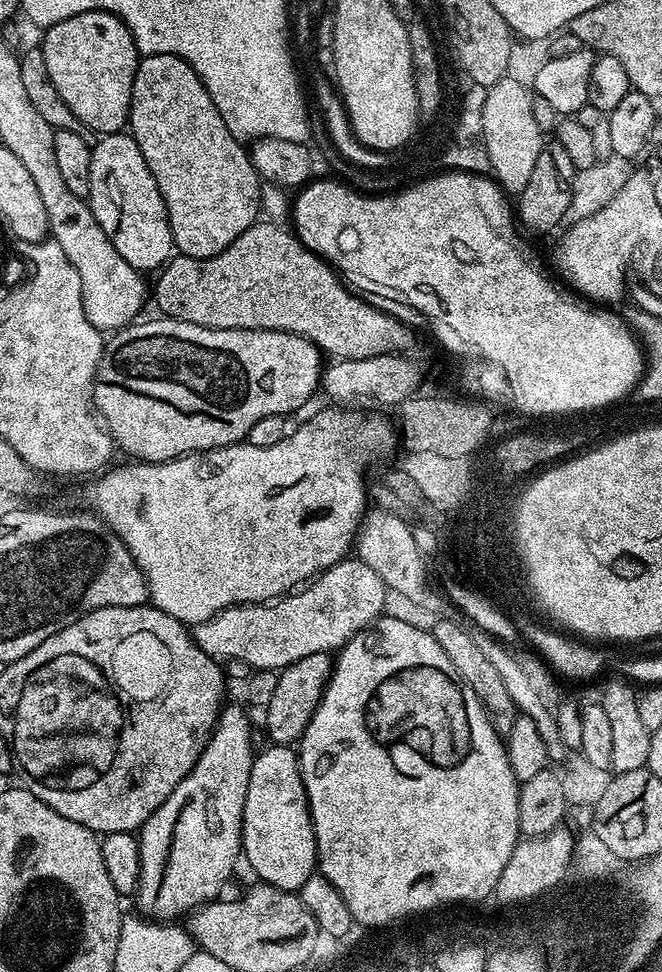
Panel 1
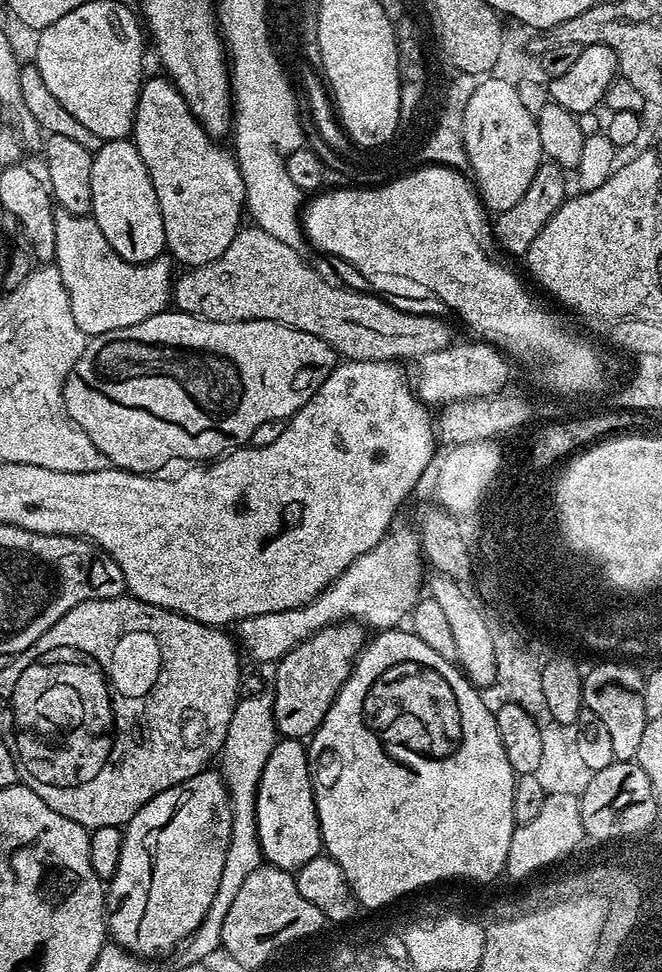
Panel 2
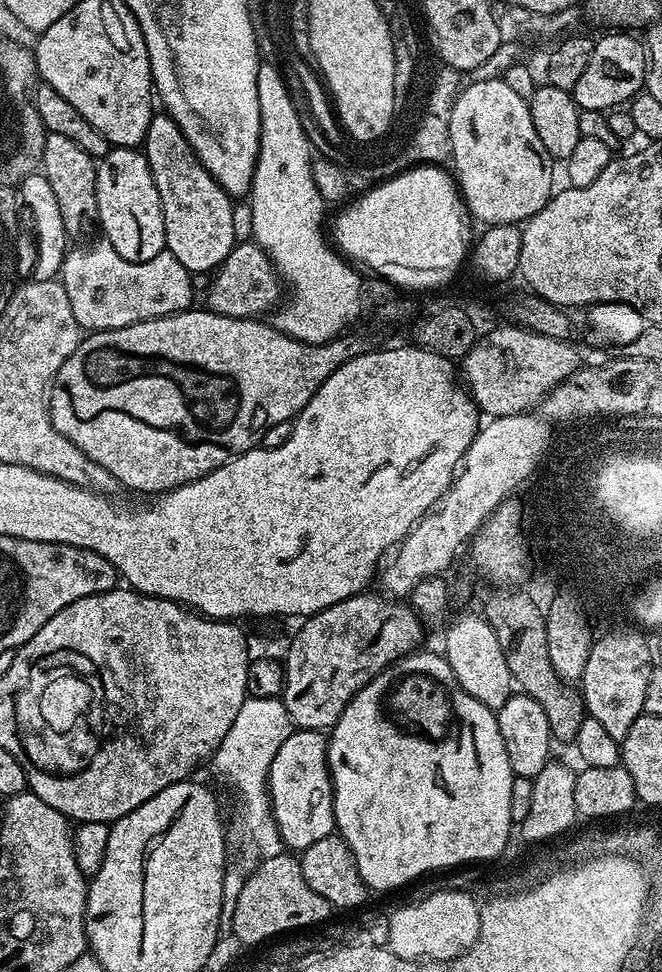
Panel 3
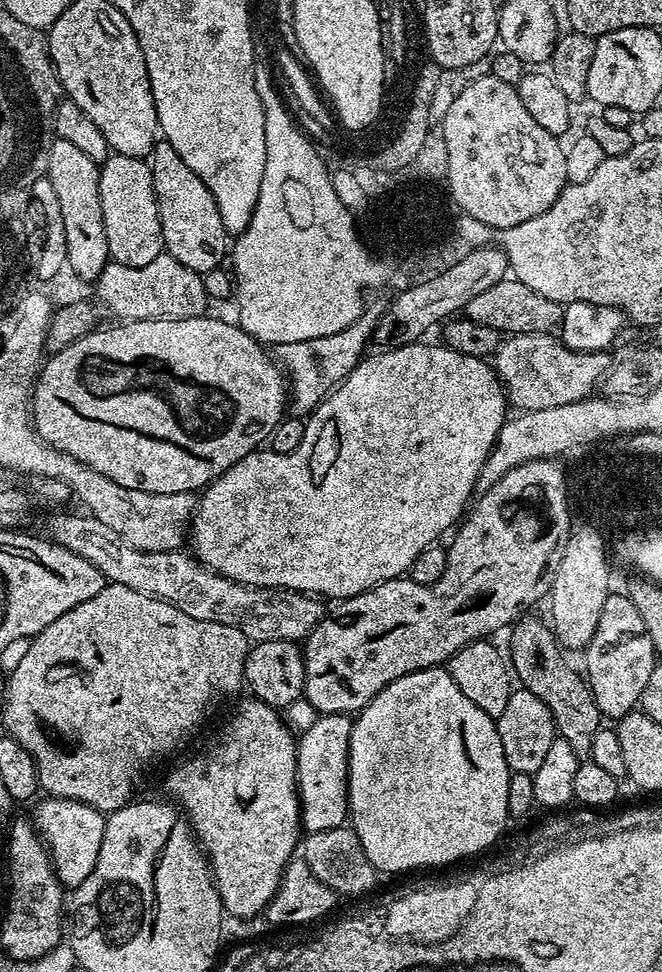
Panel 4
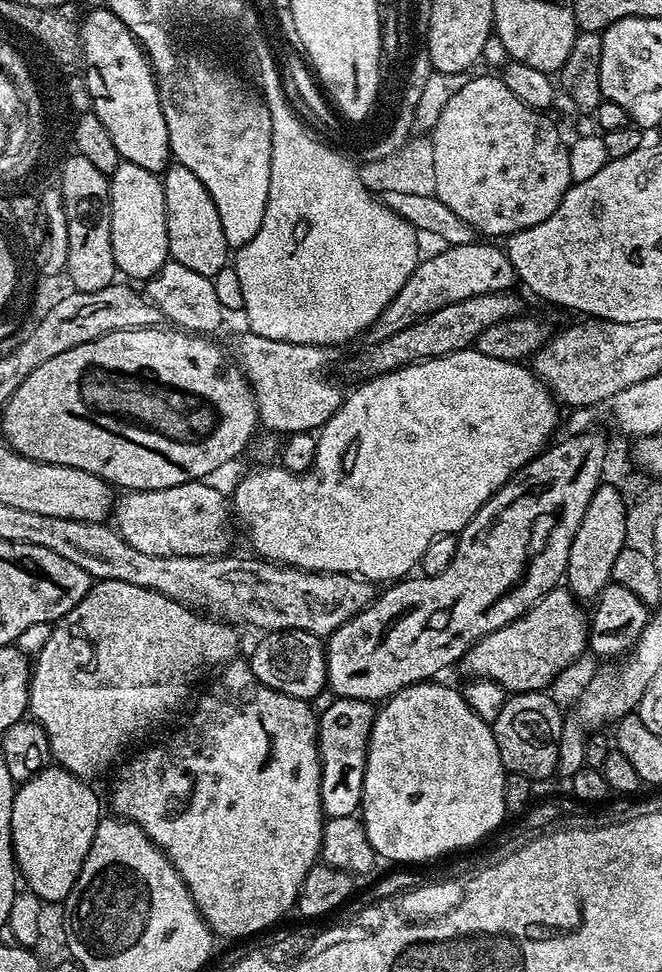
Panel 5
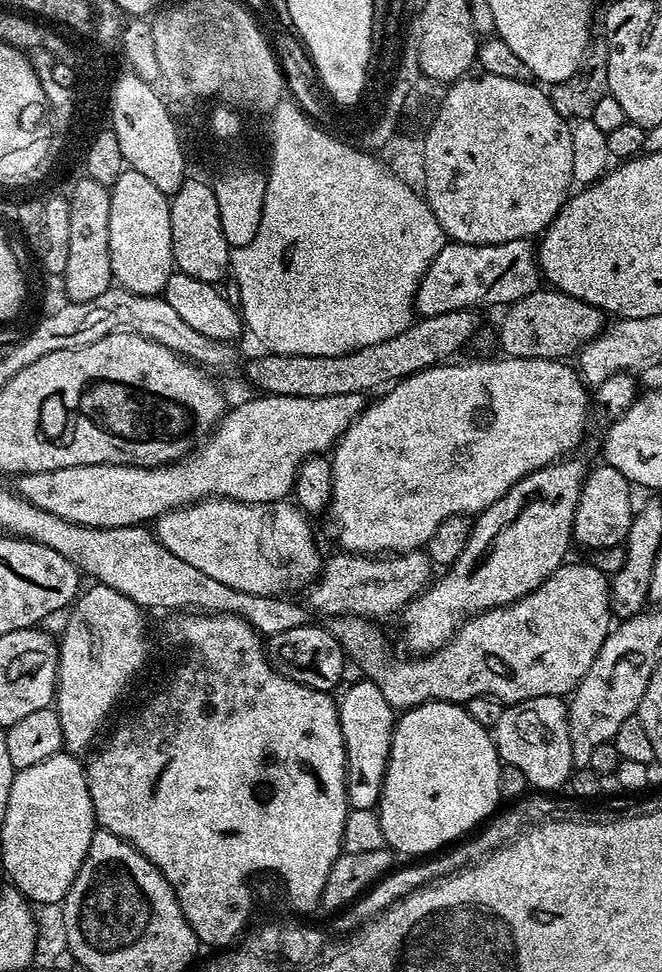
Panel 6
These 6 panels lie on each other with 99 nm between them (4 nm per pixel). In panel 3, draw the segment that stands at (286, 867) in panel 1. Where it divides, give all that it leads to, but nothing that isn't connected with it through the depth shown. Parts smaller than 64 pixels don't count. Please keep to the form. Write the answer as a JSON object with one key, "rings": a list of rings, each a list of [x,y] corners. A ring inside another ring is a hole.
{"rings":[[[294,730],[282,742],[278,754],[274,754],[274,762],[270,762],[268,798],[285,849],[299,854],[321,838],[333,835],[336,819],[332,809],[332,775],[328,772],[328,736],[323,731]]]}

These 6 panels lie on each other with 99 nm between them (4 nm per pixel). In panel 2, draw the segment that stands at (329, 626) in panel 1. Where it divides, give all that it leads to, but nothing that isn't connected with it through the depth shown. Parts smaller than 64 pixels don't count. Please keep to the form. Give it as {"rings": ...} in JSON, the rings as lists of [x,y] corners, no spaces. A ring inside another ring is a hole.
{"rings":[[[412,530],[395,532],[380,540],[372,551],[354,558],[344,573],[306,606],[248,616],[239,621],[239,647],[256,660],[278,662],[290,650],[294,650],[294,646],[331,624],[352,621],[372,630],[395,629],[399,625],[396,623],[403,616],[405,619],[412,607],[422,599],[422,589],[426,584],[426,561],[421,551],[420,537]]]}

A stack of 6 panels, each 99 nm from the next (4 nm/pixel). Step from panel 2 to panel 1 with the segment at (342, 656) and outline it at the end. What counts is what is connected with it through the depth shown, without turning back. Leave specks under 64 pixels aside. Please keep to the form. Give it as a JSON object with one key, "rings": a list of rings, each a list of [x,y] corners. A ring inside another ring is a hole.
{"rings":[[[329,653],[306,654],[306,658],[298,658],[290,666],[279,669],[274,686],[274,694],[270,694],[268,707],[263,709],[264,728],[268,731],[272,744],[295,745],[306,730],[306,726],[322,694],[328,685],[328,677],[332,674],[333,661]]]}

